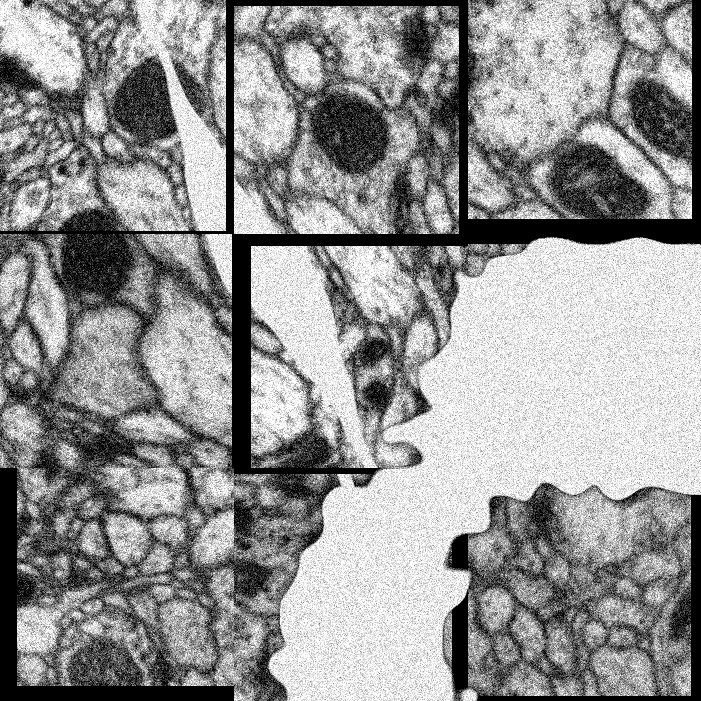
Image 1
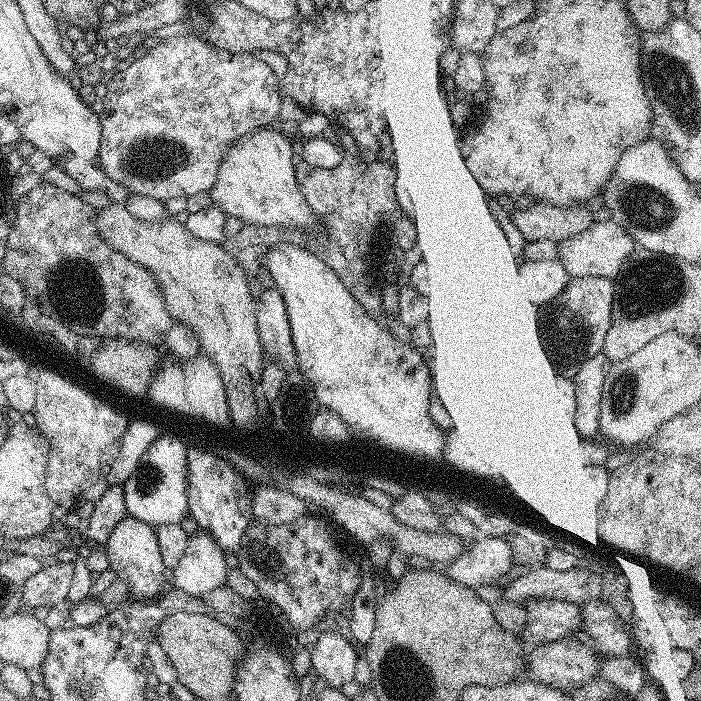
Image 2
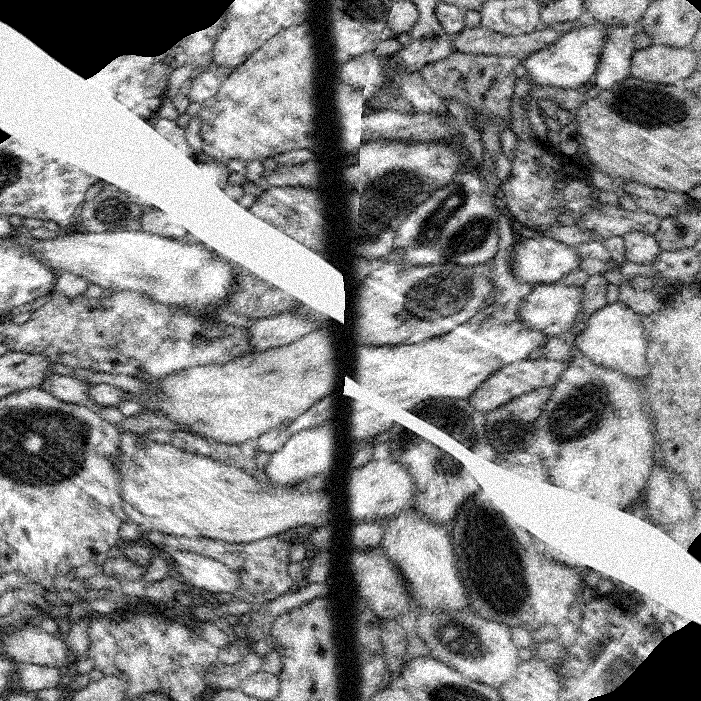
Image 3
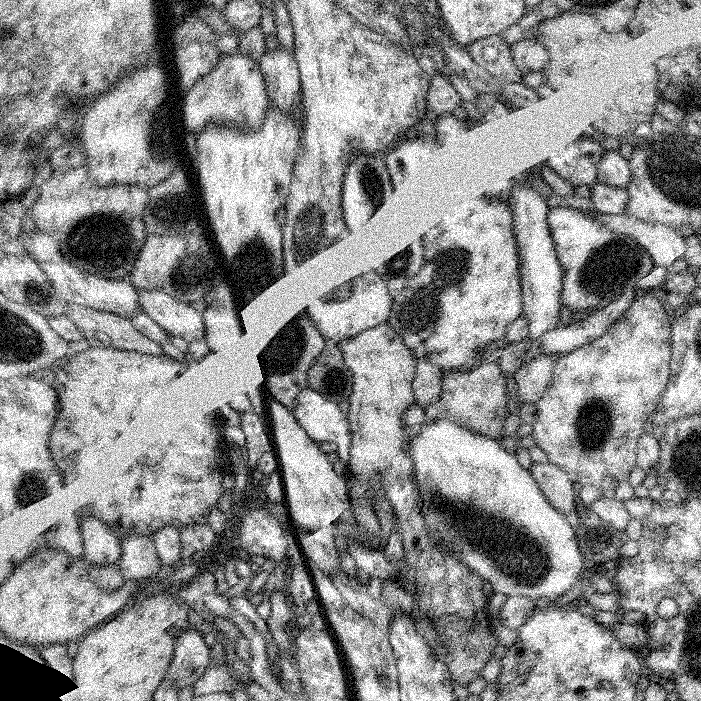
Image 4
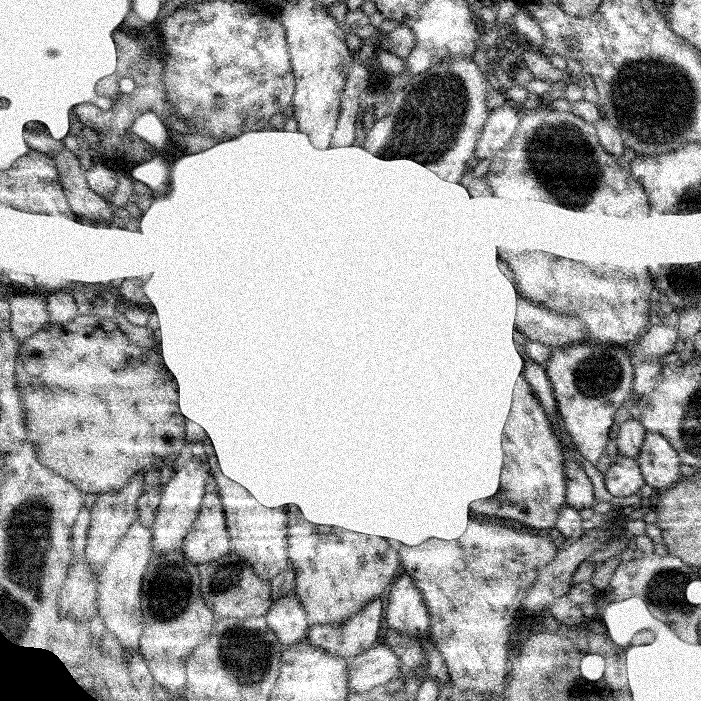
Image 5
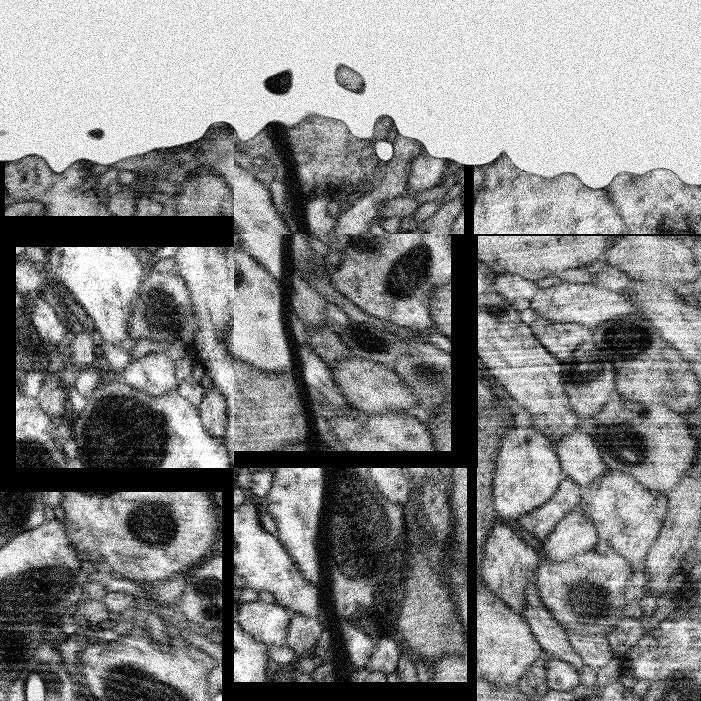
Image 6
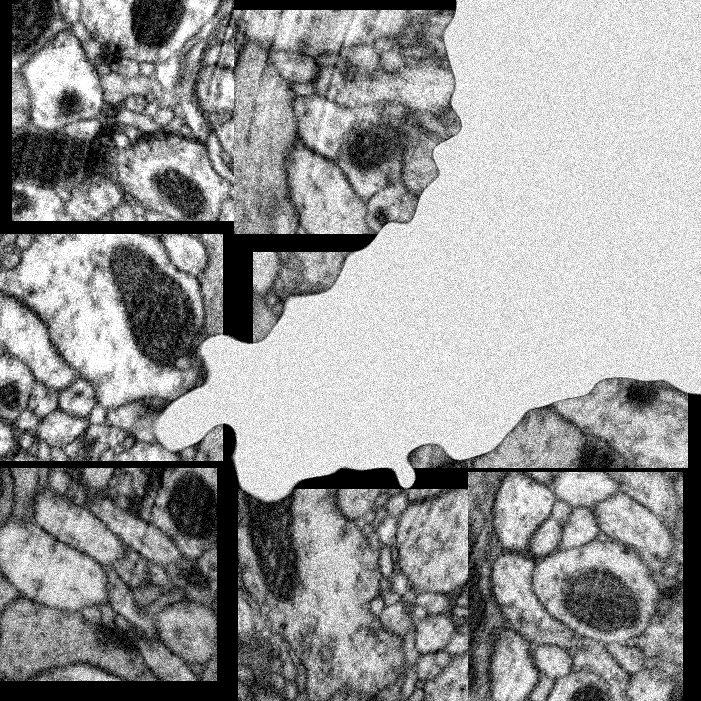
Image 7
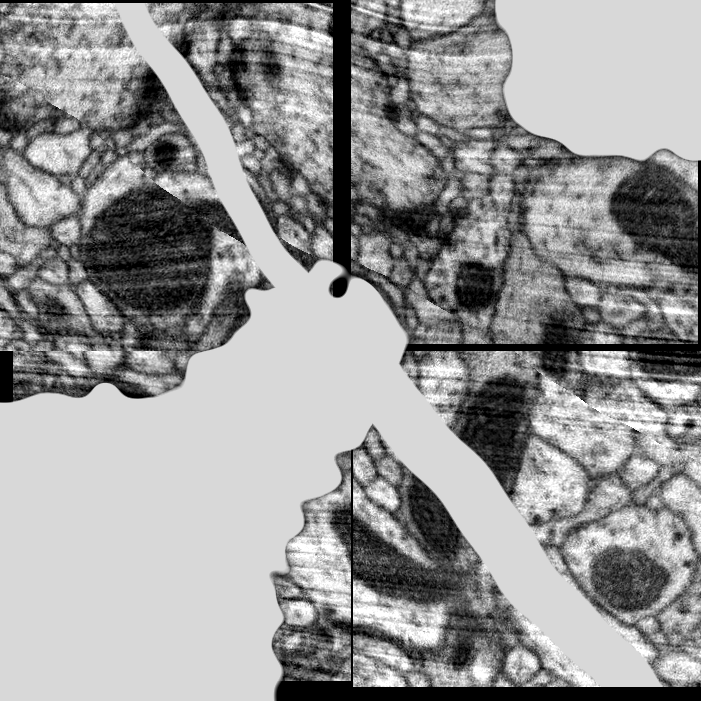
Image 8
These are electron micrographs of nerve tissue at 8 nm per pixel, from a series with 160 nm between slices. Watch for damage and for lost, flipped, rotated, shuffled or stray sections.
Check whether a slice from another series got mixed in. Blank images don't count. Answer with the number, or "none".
none

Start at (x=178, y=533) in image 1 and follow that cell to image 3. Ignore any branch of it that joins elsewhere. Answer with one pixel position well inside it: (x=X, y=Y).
(x=362, y=69)

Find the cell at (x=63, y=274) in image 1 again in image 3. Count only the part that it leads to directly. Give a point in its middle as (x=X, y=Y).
(x=120, y=333)

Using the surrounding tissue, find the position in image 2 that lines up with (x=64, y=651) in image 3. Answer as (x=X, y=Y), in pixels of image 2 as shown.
(x=315, y=19)

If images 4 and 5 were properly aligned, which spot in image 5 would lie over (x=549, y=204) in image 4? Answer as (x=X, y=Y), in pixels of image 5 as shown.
(x=582, y=452)

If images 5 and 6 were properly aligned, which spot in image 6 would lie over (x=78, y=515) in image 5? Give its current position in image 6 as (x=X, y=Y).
(x=620, y=220)

